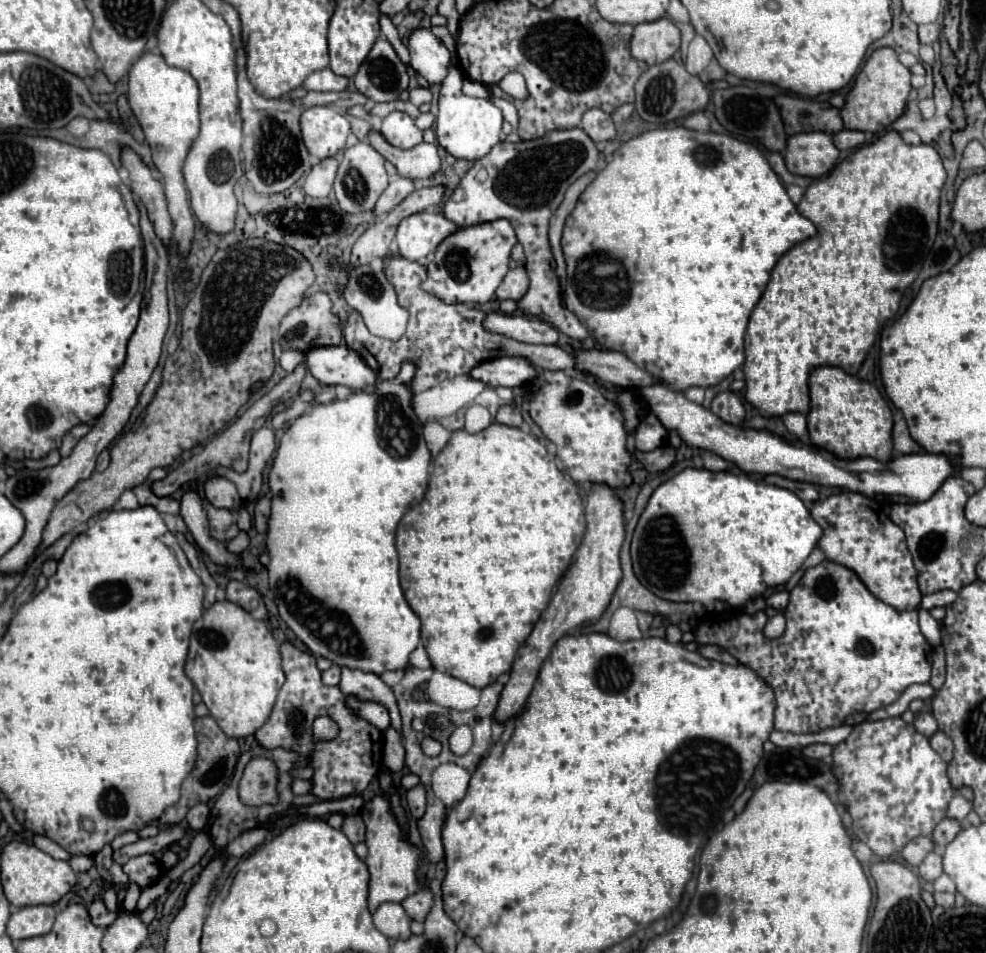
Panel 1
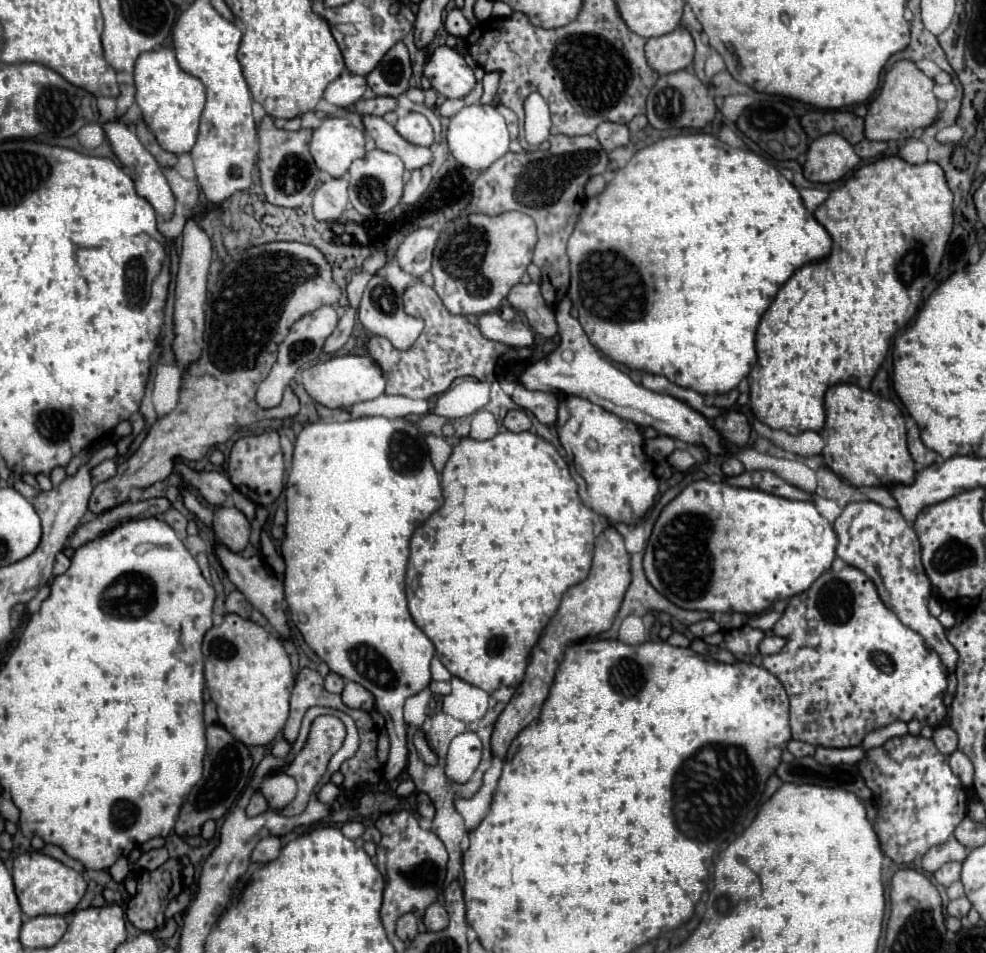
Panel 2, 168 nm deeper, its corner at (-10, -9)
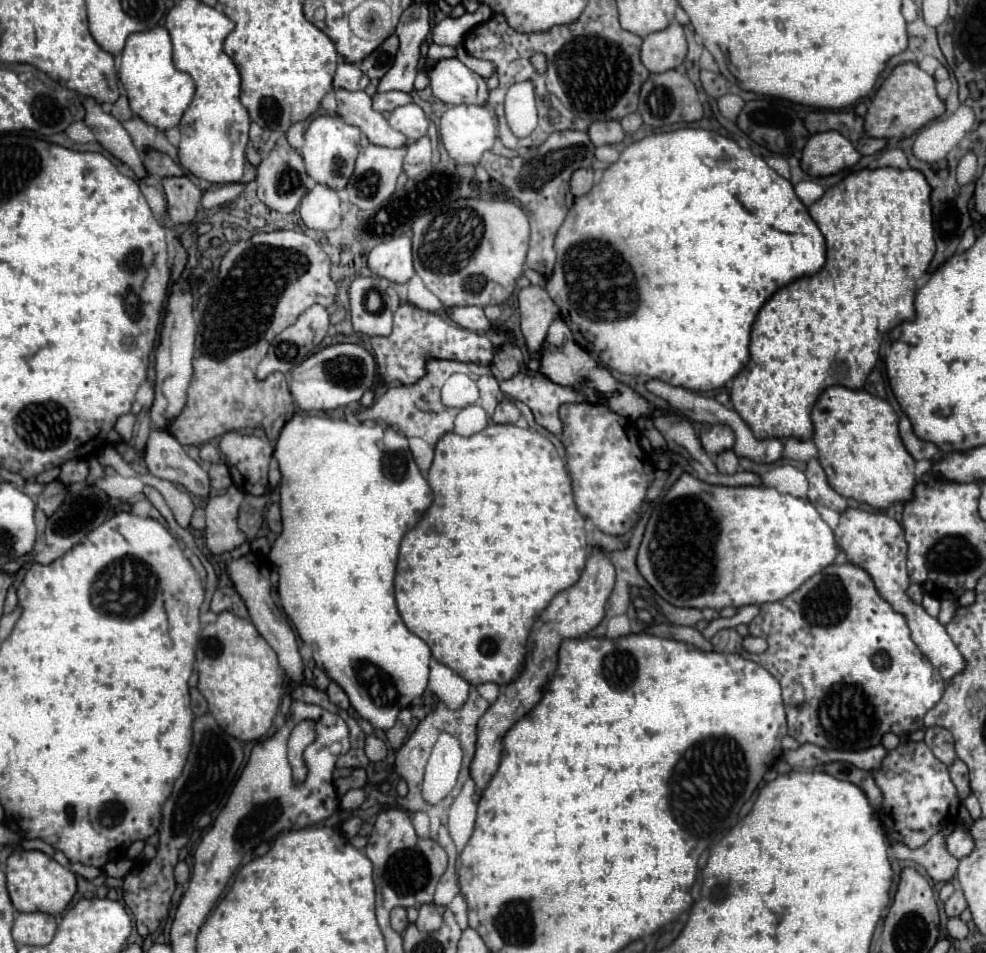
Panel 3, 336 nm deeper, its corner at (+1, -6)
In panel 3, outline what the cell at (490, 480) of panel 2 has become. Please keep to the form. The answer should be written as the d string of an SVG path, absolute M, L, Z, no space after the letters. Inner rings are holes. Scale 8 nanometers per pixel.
M489 425L481 433L475 433L471 437L461 437L457 433L445 433L445 437L435 447L435 459L429 469L427 481L433 489L433 505L427 509L427 513L421 517L421 521L405 533L401 551L399 551L399 563L397 563L397 575L395 575L395 597L397 607L401 613L401 619L405 621L405 627L419 635L429 647L433 659L453 669L457 675L461 675L471 685L483 685L483 683L511 683L525 661L525 643L529 637L529 631L535 623L535 619L541 615L541 611L549 605L549 601L569 585L577 581L585 567L587 559L587 537L585 537L585 519L577 511L573 503L573 491L571 491L571 479L567 475L565 463L559 457L553 443L543 437L537 431L521 429L517 425Z

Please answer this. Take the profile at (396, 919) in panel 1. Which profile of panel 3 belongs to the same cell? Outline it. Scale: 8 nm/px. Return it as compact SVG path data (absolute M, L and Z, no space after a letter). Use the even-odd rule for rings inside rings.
M403 907L393 909L393 913L391 913L391 927L393 927L397 933L403 933L407 925L409 925L409 923L407 923L407 913L405 913L405 909L403 909Z

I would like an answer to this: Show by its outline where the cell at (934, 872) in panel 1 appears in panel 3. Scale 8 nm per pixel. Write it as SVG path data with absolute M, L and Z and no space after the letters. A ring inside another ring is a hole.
M943 829L941 833L933 835L921 849L907 849L901 843L893 845L893 853L897 859L909 859L919 863L921 867L925 867L927 875L935 881L935 883L945 883L949 879L955 877L957 873L957 859L953 855L947 853L945 849L945 837L951 833L951 829Z

